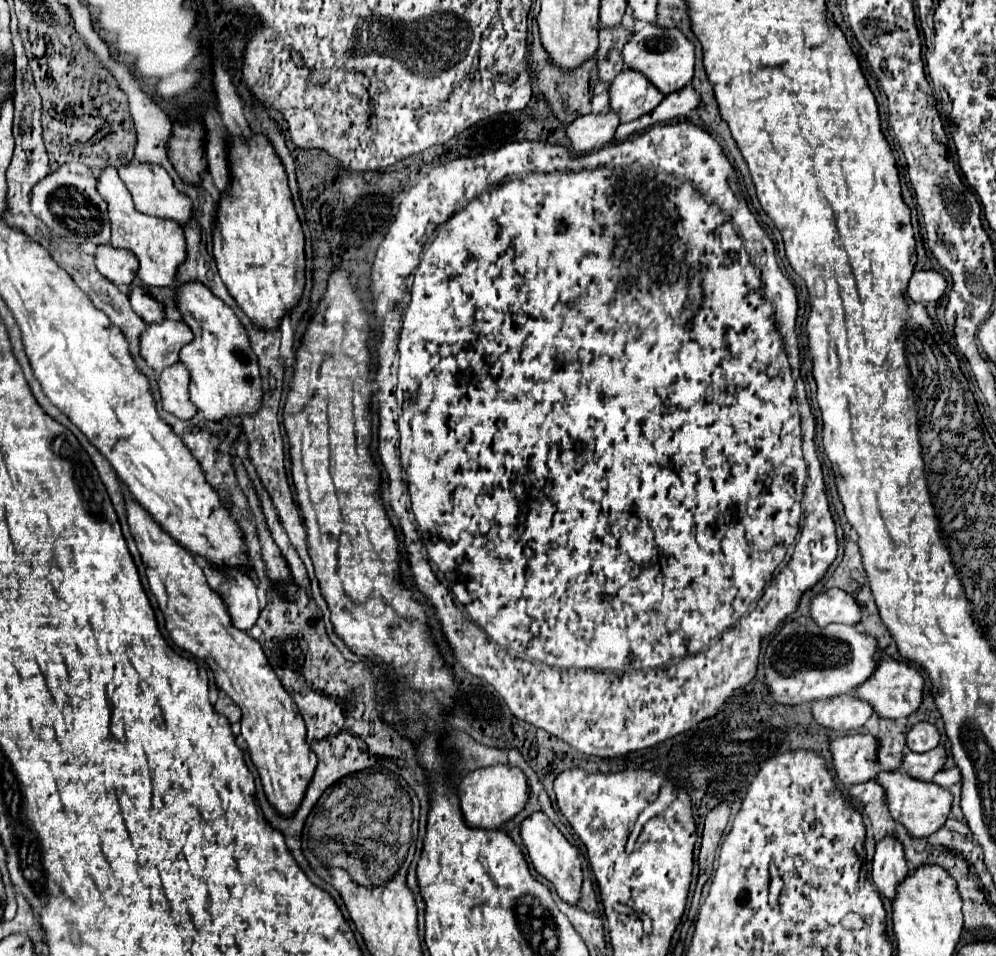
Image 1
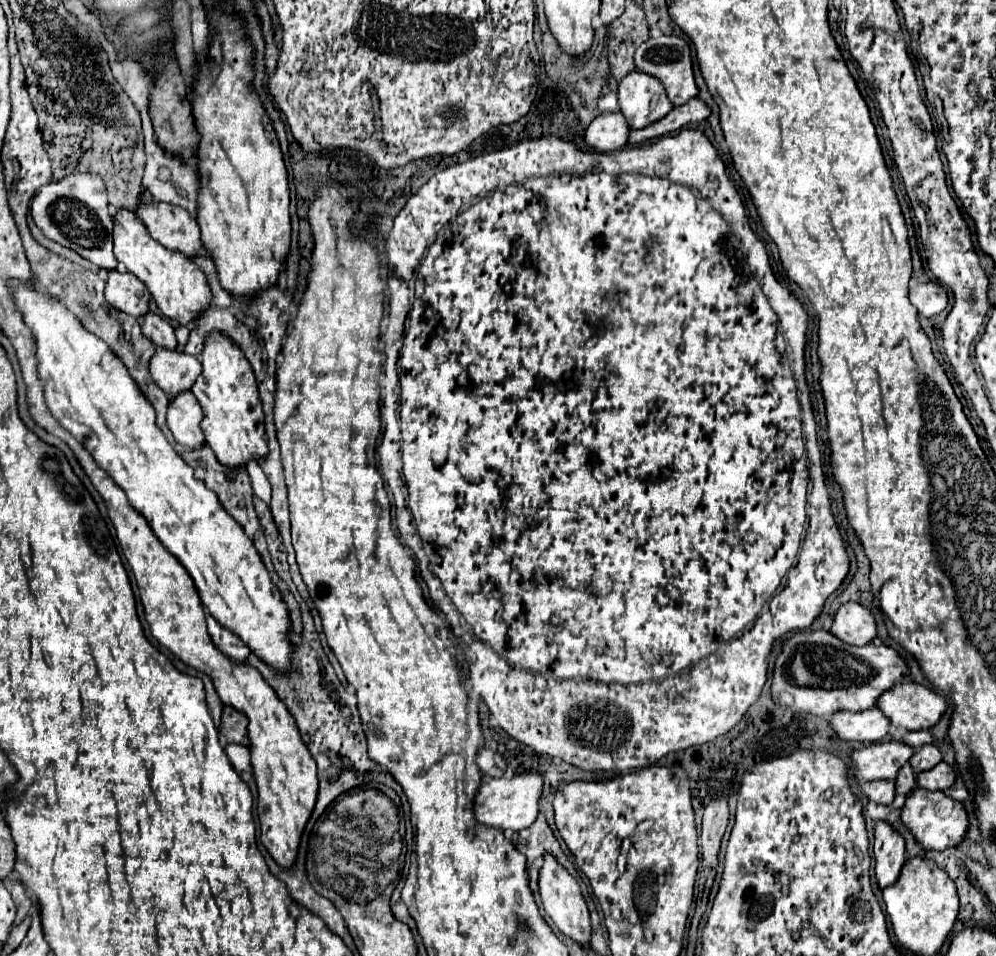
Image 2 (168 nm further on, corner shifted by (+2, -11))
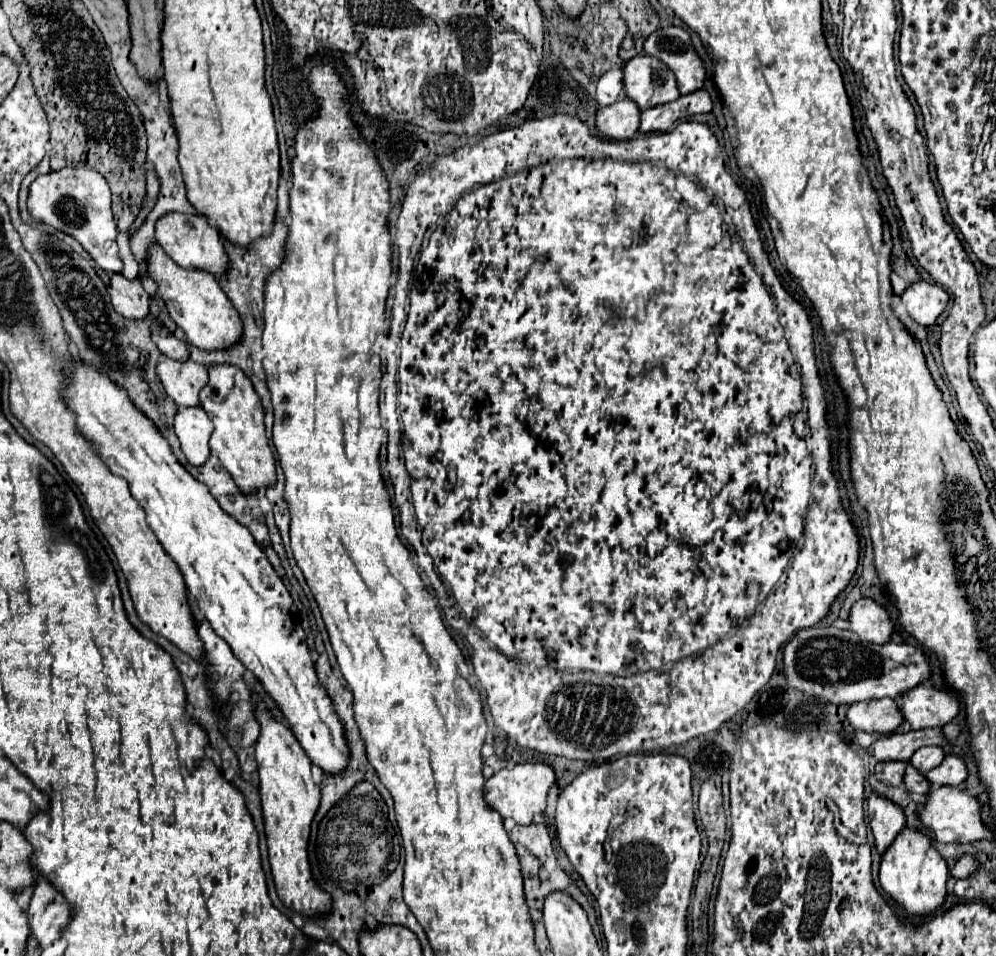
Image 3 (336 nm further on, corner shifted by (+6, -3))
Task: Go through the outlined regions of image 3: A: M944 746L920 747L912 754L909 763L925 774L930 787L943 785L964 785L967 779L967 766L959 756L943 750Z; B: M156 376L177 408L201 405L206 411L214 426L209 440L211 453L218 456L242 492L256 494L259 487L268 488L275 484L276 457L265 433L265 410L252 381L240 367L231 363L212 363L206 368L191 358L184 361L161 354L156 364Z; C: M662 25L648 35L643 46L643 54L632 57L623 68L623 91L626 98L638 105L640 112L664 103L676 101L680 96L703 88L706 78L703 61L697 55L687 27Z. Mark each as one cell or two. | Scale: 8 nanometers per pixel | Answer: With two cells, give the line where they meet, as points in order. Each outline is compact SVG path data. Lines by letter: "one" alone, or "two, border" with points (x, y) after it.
A: two, border (946, 751), (943, 759), (925, 774)
B: two, border (207, 368), (208, 380), (198, 393), (199, 404)
C: two, border (643, 54), (655, 56), (673, 72), (677, 91), (680, 95)

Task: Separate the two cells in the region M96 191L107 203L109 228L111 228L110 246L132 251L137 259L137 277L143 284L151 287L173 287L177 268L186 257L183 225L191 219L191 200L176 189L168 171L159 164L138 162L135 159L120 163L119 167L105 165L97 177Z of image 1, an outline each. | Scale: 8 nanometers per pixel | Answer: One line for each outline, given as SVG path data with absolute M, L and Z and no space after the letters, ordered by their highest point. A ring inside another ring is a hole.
M133 159L131 162L120 163L117 169L118 175L128 188L133 198L133 204L139 212L149 216L175 220L181 225L189 222L191 219L191 200L176 189L172 178L163 166L142 161L138 162Z
M105 165L101 168L101 173L97 177L96 191L107 203L109 228L111 228L110 246L132 251L137 259L137 277L142 280L143 284L151 287L173 287L177 268L186 257L183 225L175 220L139 212L115 166Z

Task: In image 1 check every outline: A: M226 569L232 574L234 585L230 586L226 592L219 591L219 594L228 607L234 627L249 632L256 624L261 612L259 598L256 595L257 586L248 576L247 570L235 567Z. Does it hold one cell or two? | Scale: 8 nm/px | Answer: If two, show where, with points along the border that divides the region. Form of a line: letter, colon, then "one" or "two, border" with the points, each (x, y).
A: one

